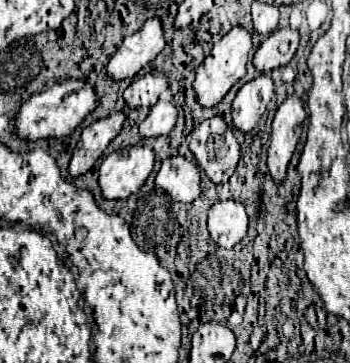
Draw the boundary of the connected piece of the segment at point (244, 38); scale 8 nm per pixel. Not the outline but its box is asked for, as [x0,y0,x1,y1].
[194,26,252,108]

